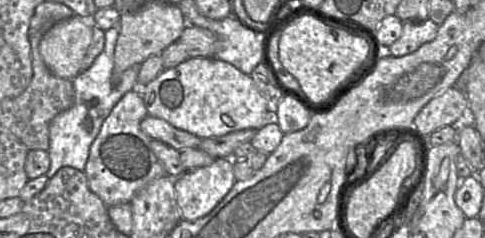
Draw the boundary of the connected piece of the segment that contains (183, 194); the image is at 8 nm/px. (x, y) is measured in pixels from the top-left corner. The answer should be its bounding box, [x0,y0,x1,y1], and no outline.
[174,158,235,221]

